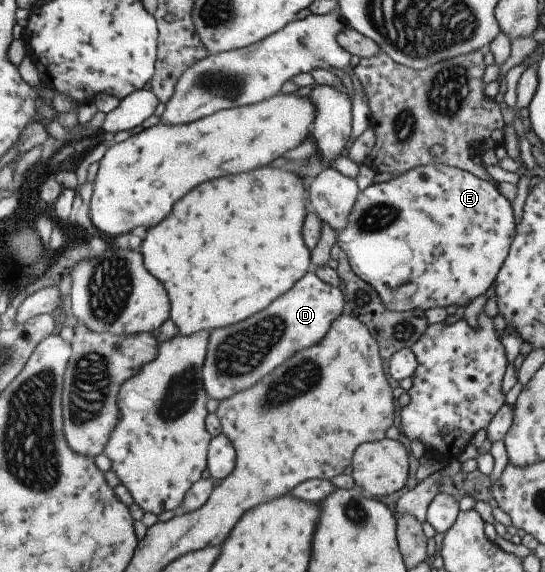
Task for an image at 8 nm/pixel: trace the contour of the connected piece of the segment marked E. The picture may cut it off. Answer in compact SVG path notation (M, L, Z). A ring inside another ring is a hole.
M438 162L437 164L420 165L410 170L390 178L385 182L378 184L371 184L364 188L362 192L358 191L352 210L348 214L348 222L342 230L335 232L336 246L346 254L346 259L352 272L362 280L367 282L374 292L378 294L380 302L388 308L388 310L394 312L404 312L409 310L428 310L428 308L446 308L448 306L467 306L470 302L479 296L484 294L486 290L495 281L496 275L504 258L508 256L508 249L510 248L510 242L514 238L515 223L512 217L512 208L510 207L510 201L504 198L497 189L497 186L493 182L486 182L473 174L466 172L464 169L451 167ZM402 286L416 286L410 294L408 292L400 292Z

